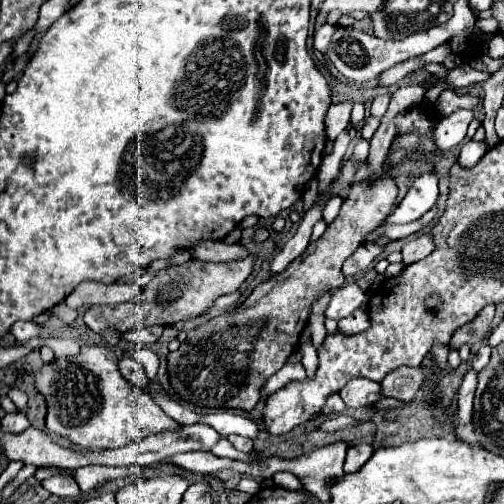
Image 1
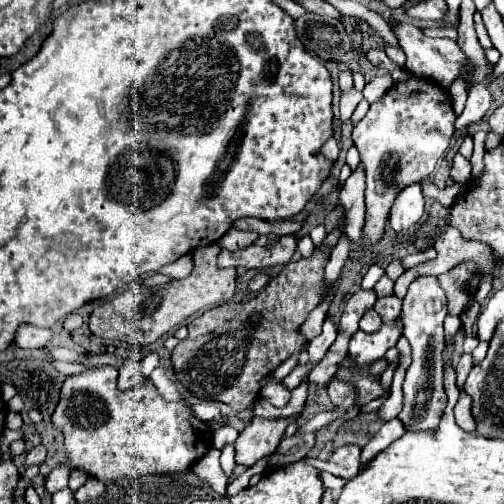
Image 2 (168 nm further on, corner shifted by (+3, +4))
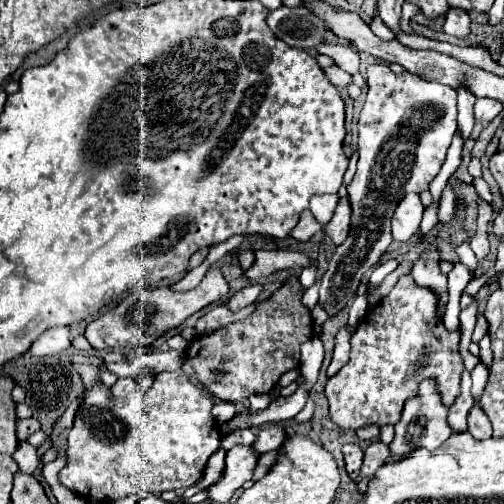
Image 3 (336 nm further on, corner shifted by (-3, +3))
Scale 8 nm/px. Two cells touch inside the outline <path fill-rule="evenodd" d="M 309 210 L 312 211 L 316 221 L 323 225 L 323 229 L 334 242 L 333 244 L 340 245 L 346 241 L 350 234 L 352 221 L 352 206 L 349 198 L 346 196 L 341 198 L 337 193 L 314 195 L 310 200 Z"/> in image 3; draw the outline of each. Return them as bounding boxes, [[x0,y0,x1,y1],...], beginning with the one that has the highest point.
[[309,193,340,225],[323,196,352,245]]

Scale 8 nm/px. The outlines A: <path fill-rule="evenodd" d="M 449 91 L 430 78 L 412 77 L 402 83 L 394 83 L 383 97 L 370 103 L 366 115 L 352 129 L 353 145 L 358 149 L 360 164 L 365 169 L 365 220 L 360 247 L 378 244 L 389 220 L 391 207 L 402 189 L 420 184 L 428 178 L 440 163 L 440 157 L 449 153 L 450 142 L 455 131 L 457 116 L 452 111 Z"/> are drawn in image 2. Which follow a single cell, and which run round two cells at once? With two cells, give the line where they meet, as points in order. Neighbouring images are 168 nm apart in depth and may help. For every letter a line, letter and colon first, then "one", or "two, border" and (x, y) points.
A: one

